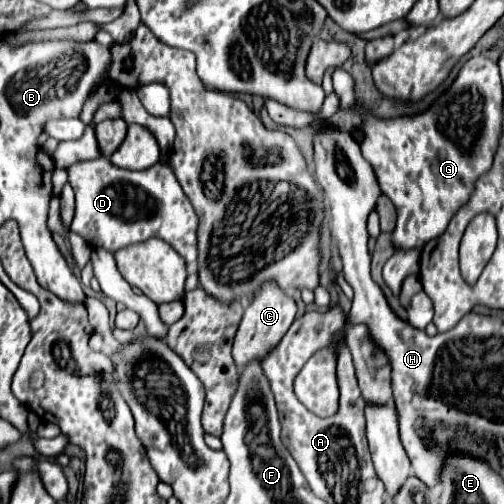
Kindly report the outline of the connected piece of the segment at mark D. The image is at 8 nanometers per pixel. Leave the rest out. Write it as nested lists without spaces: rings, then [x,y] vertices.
[[[99,157],[99,159],[81,161],[77,165],[67,167],[67,175],[69,175],[67,183],[73,187],[75,199],[77,199],[71,231],[81,235],[91,247],[103,247],[115,253],[121,247],[127,247],[151,237],[161,237],[187,261],[189,273],[197,269],[197,223],[199,221],[191,207],[191,201],[187,199],[177,177],[167,165],[157,163],[145,171],[127,171],[127,169],[117,169],[109,159]]]

